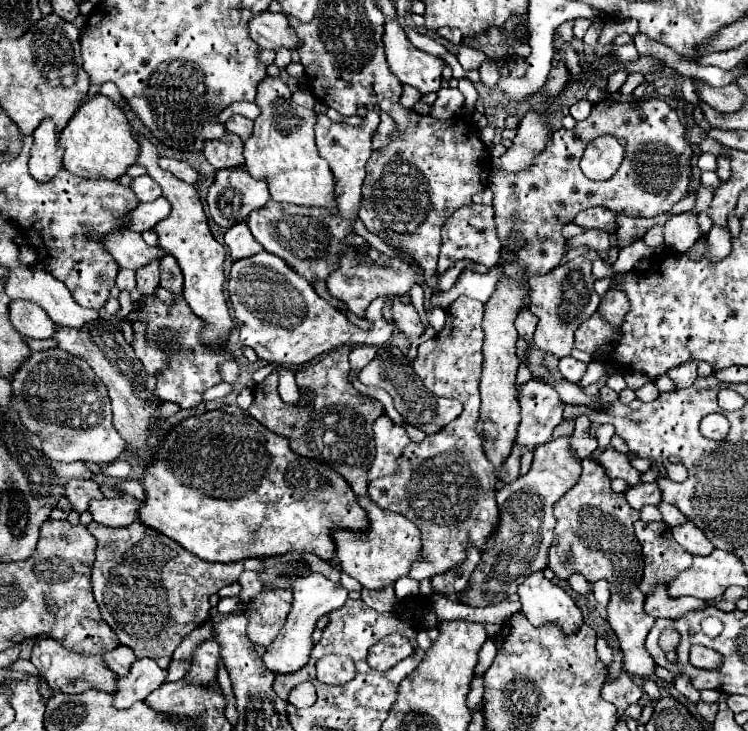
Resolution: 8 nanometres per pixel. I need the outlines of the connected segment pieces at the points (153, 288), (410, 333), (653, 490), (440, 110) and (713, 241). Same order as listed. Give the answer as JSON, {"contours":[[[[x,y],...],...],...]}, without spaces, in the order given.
{"contours":[[[[153,261],[145,267],[141,267],[137,273],[137,289],[141,291],[143,299],[147,295],[157,295],[157,287],[159,287],[159,261]]],[[[391,301],[391,311],[393,311],[393,323],[407,335],[407,339],[413,343],[419,339],[423,333],[419,315],[411,303],[401,303],[401,301]]],[[[639,483],[635,487],[629,487],[625,497],[627,497],[629,505],[637,511],[645,505],[655,505],[657,507],[661,503],[661,491],[655,483]]],[[[440,89],[437,92],[437,99],[431,106],[430,115],[437,117],[439,121],[447,121],[459,113],[459,107],[463,105],[465,97],[459,89]]],[[[713,227],[707,235],[707,251],[703,257],[707,257],[709,261],[723,261],[729,253],[731,253],[731,239],[729,239],[729,229],[721,229],[721,227]]]]}

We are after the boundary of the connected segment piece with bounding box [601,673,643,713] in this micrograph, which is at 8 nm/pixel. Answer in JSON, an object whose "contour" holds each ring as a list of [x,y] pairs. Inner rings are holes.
{"contour":[[[621,673],[619,675],[619,681],[613,681],[611,685],[609,683],[603,685],[601,697],[605,701],[613,703],[617,707],[617,711],[623,713],[627,705],[633,705],[633,703],[639,703],[641,701],[643,689],[627,673]]]}

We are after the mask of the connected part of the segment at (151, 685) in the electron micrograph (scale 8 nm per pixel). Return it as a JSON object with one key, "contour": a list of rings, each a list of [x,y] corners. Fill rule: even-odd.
{"contour":[[[137,659],[127,677],[117,679],[117,693],[113,695],[113,705],[117,709],[127,709],[137,701],[145,701],[153,689],[165,683],[167,669],[161,669],[153,659]]]}

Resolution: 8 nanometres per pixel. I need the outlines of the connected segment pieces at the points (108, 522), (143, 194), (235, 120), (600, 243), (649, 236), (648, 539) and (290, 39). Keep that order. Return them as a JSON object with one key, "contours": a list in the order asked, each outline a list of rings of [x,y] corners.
{"contours":[[[[121,495],[113,499],[95,499],[89,503],[89,513],[93,521],[105,527],[127,527],[139,517],[141,501],[133,499],[131,495]]],[[[141,175],[133,179],[131,189],[139,197],[139,201],[155,201],[157,197],[161,197],[161,187],[149,175]]],[[[231,115],[231,119],[225,123],[225,127],[229,133],[239,135],[243,141],[245,141],[245,137],[249,137],[249,133],[253,133],[253,121],[245,119],[241,115]]],[[[587,229],[585,233],[569,239],[569,249],[577,249],[581,245],[589,245],[601,259],[607,259],[607,249],[609,249],[609,237],[605,231],[599,229]]],[[[659,225],[651,227],[651,229],[645,233],[643,241],[645,241],[645,245],[653,245],[653,247],[661,245],[661,243],[663,243],[663,227],[659,227]]],[[[635,523],[635,535],[643,547],[643,579],[641,591],[651,593],[657,583],[667,585],[671,577],[689,569],[691,553],[687,553],[671,535],[665,523]]],[[[265,11],[251,19],[249,23],[251,39],[263,47],[263,49],[299,49],[301,41],[297,33],[293,33],[293,27],[289,25],[287,17],[283,13],[271,13]]]]}

